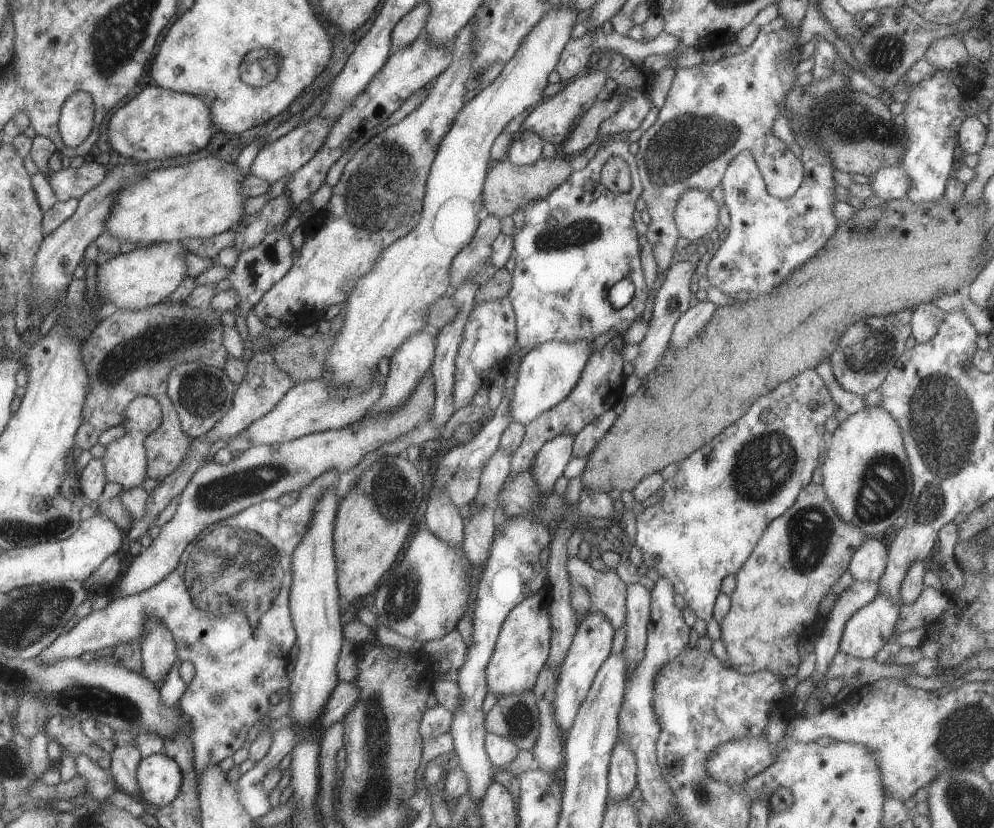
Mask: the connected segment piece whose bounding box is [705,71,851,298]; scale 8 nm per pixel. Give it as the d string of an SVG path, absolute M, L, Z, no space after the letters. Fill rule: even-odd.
M829 71L828 75L823 80L795 86L787 92L785 98L788 114L797 114L801 126L805 128L805 146L800 155L804 175L793 196L779 199L767 192L749 150L743 150L734 156L723 173L720 186L723 202L730 216L730 225L722 244L708 259L705 270L710 286L723 294L734 298L771 292L781 282L785 282L795 268L815 256L817 250L825 246L829 236L833 236L835 228L839 226L839 221L833 216L833 205L836 203L833 198L833 166L829 162L827 152L823 152L819 144L811 140L811 134L815 134L817 130L813 122L821 123L824 120L814 119L811 112L813 106L823 98L841 94L851 88L849 78L845 74Z

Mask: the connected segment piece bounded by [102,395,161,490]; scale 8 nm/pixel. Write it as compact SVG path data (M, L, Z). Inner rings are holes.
M149 395L136 396L127 404L123 418L125 418L122 424L125 434L105 445L102 462L106 482L115 482L121 486L122 490L131 490L131 488L141 487L141 483L147 476L147 459L145 449L143 449L143 441L145 436L159 427L161 408L157 401Z

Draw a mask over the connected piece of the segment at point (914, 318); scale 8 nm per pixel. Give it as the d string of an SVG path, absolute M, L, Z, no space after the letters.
M930 302L919 303L913 308L909 326L915 343L931 340L945 312Z

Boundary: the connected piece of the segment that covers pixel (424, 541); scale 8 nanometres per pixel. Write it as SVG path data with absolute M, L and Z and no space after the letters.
M417 526L401 562L376 589L373 612L378 622L402 637L421 642L445 636L455 629L468 606L467 568L471 568L471 564L462 546L451 548L425 526Z

